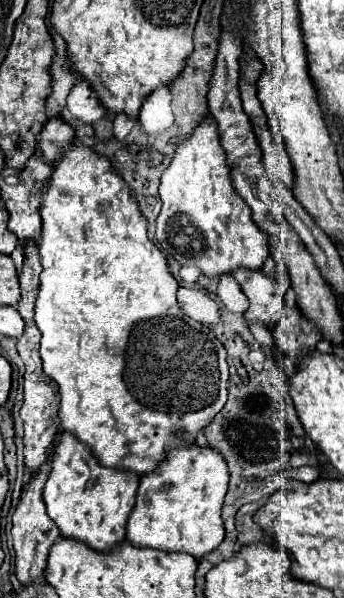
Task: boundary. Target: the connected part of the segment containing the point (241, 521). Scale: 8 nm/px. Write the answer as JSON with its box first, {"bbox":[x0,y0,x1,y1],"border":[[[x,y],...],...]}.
{"bbox":[235,503,263,545],"border":[[[249,503],[249,505],[243,505],[237,511],[235,525],[237,525],[237,531],[239,531],[239,543],[241,545],[263,541],[263,529],[253,521],[253,515],[257,513],[257,509],[259,509],[257,503]]]}

